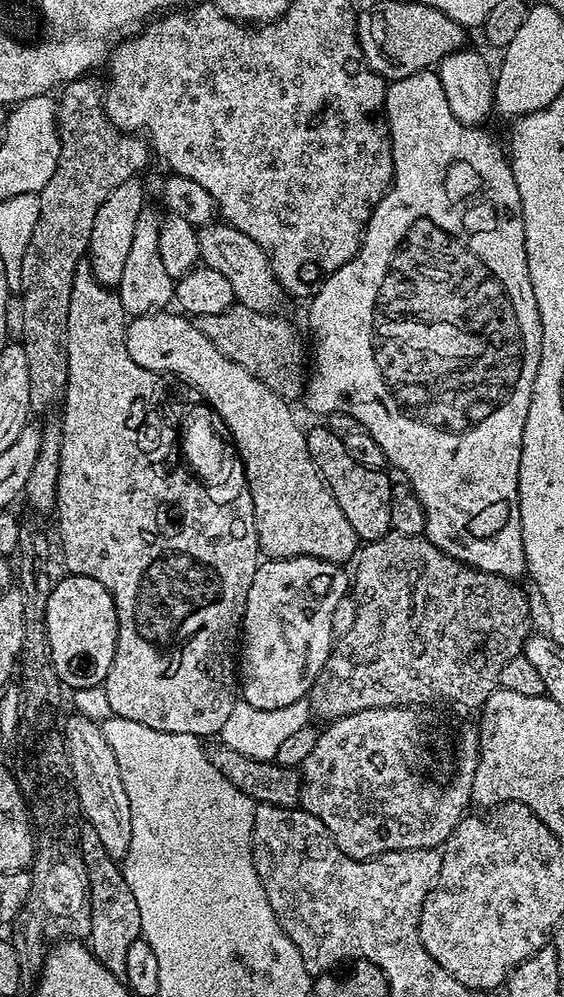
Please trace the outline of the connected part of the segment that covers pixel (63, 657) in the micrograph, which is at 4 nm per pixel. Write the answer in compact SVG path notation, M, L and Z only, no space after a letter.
M64 574L61 580L57 579L46 605L46 630L54 670L58 670L61 684L72 690L101 687L110 662L114 662L118 638L116 607L106 586L85 576Z

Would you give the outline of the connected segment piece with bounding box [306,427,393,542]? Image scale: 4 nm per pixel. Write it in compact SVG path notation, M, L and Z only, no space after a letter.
M308 428L308 449L314 466L320 472L324 485L334 494L334 502L346 514L346 522L354 526L354 534L357 541L367 542L382 538L392 531L390 522L390 494L392 493L393 481L388 480L387 471L362 466L350 458L346 451L341 433L331 432L328 428Z

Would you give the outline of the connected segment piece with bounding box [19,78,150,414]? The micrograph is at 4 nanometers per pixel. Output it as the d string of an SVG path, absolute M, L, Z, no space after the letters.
M81 78L71 80L59 89L58 103L56 106L56 125L60 131L60 157L58 166L54 170L54 178L46 182L46 186L38 194L40 198L40 213L38 214L38 226L34 226L34 238L30 238L30 246L26 246L26 254L22 258L22 286L19 295L24 296L24 301L20 304L20 312L24 315L24 337L22 343L26 350L26 358L30 362L30 402L32 403L33 413L39 414L43 408L48 408L51 404L59 405L64 399L64 388L68 384L68 351L66 350L66 318L70 314L70 298L72 297L72 287L74 286L74 274L76 268L82 263L88 254L88 239L90 230L94 230L94 214L98 214L98 206L110 198L110 190L118 190L122 182L133 179L148 164L150 160L150 149L143 139L139 136L132 135L131 132L121 132L119 128L110 122L110 118L104 112L104 98L102 95L101 85L96 85L92 78Z

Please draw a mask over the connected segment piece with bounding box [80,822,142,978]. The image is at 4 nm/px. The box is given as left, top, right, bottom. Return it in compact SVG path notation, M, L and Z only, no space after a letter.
M81 823L80 849L82 862L86 862L88 875L88 913L90 914L90 934L86 943L92 953L106 970L115 972L123 978L126 974L126 954L136 940L141 939L142 914L138 914L138 902L130 886L126 886L124 869L110 854L106 854L106 846L98 839L94 826Z

